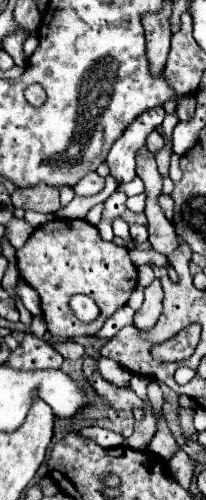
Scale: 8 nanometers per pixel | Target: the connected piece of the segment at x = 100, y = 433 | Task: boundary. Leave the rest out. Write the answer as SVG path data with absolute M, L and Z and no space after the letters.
M83 428L81 436L89 436L93 442L97 442L103 448L115 448L125 442L125 438L121 434L105 430L105 428Z

